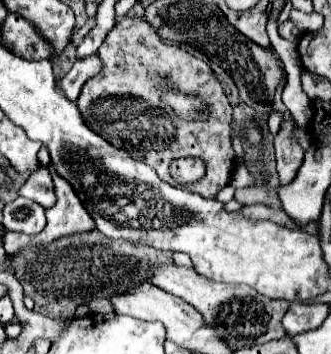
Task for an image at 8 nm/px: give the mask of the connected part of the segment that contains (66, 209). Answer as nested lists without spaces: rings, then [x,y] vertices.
[[[49,166],[53,172],[53,182],[55,182],[55,196],[57,202],[55,206],[47,208],[47,226],[43,228],[41,234],[37,234],[37,246],[47,246],[57,238],[71,236],[71,234],[81,234],[81,232],[91,232],[95,230],[95,222],[85,210],[85,206],[79,202],[75,196],[73,188],[67,184],[67,180],[59,178],[59,174]]]

